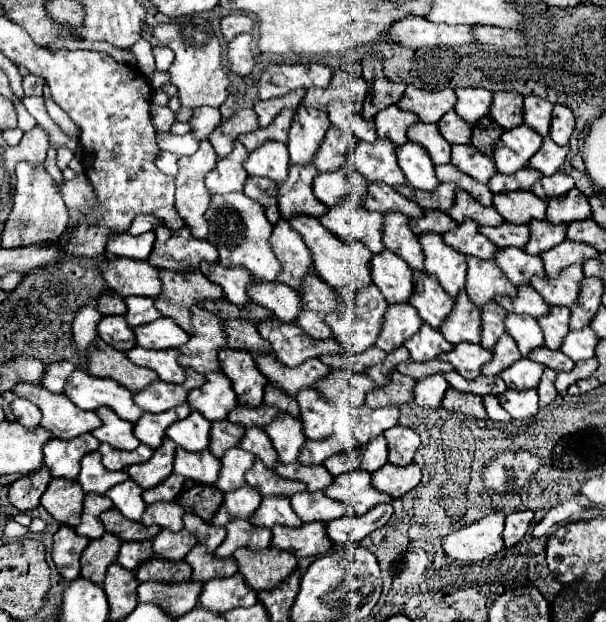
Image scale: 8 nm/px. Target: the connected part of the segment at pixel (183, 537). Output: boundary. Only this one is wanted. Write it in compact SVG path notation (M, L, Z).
M162 529L154 539L154 555L170 559L170 561L180 561L188 555L188 551L196 545L196 537L182 529L180 533L172 533L170 529Z

